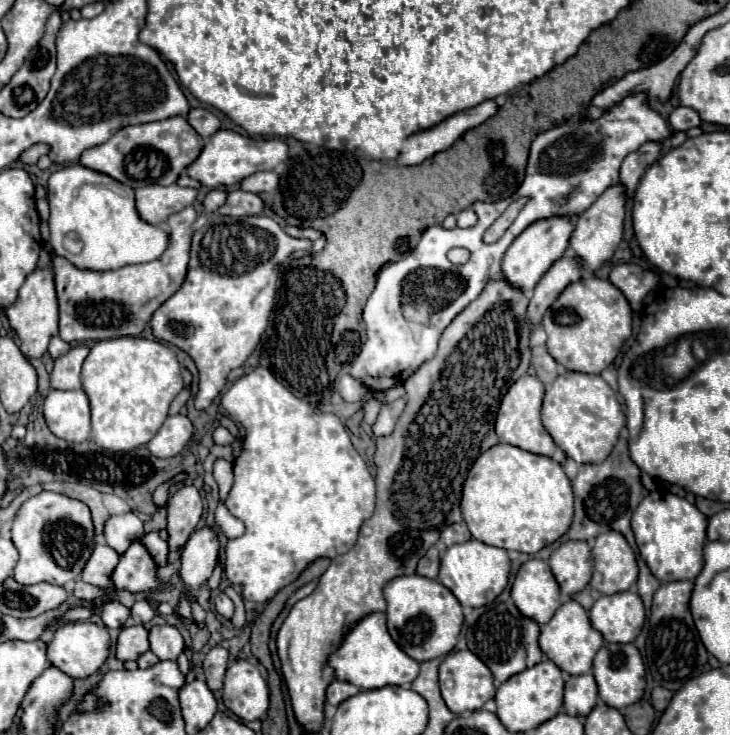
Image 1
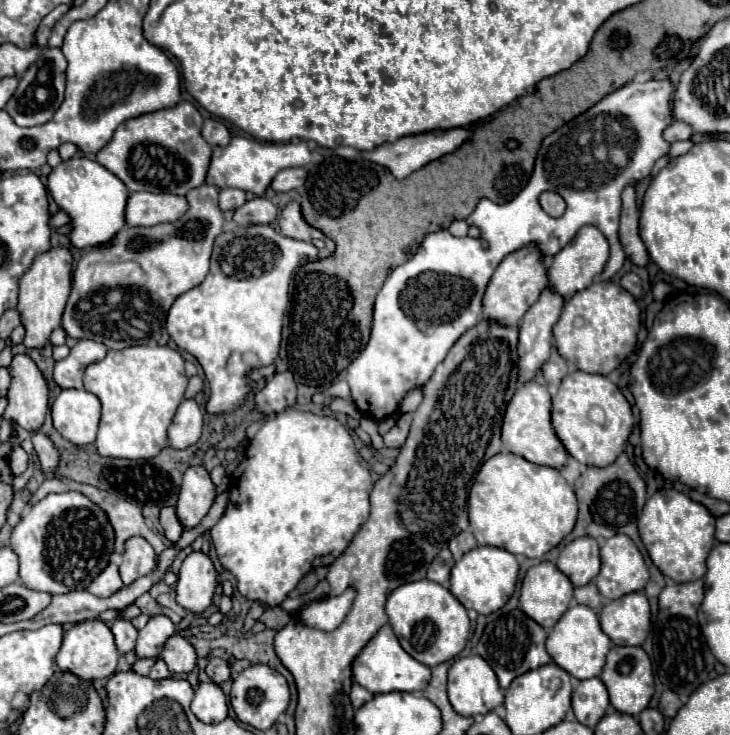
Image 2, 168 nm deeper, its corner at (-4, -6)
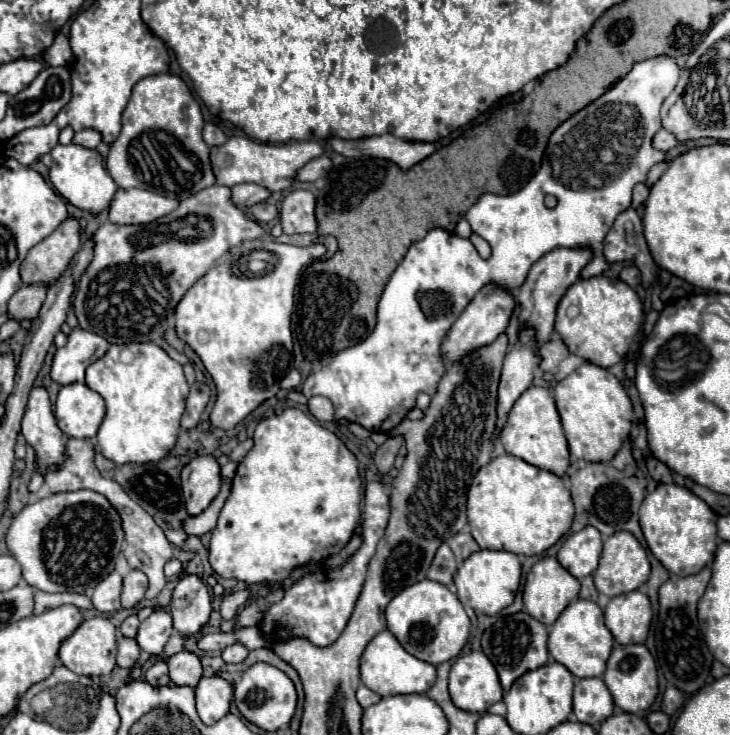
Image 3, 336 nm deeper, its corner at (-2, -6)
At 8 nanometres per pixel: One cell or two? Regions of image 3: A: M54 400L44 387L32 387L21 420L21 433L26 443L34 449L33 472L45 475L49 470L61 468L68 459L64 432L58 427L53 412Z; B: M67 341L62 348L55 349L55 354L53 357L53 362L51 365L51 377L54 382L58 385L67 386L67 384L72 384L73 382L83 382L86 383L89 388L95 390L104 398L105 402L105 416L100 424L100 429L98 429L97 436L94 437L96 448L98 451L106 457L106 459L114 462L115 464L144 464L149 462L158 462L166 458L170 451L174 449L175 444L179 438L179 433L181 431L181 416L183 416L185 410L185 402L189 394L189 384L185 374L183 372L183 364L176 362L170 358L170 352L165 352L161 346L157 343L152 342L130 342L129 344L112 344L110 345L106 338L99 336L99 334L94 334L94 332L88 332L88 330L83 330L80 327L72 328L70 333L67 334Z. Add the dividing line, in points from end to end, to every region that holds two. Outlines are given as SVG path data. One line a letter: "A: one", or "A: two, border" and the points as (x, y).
A: one
B: two, border (111, 345), (85, 370), (85, 382)

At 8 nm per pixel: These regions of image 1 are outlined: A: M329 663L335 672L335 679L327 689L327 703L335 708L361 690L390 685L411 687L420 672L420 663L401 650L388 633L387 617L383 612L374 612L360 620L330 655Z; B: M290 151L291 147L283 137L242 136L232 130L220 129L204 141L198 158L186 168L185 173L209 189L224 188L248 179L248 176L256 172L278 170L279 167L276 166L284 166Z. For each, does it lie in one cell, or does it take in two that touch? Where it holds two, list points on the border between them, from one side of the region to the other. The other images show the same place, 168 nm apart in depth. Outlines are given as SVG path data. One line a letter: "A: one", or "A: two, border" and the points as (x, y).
A: two, border (335, 679), (344, 679), (354, 683), (361, 689)
B: one

